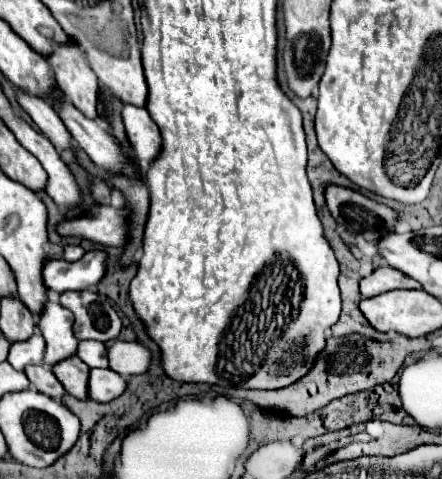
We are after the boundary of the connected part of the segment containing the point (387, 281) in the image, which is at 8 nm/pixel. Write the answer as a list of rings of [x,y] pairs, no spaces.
[[[382,266],[378,270],[374,270],[370,276],[360,280],[360,294],[362,298],[372,298],[378,296],[382,292],[388,290],[396,290],[396,288],[420,288],[420,284],[416,280],[412,280],[410,276],[404,276],[400,270],[396,274],[398,268],[392,266]]]

